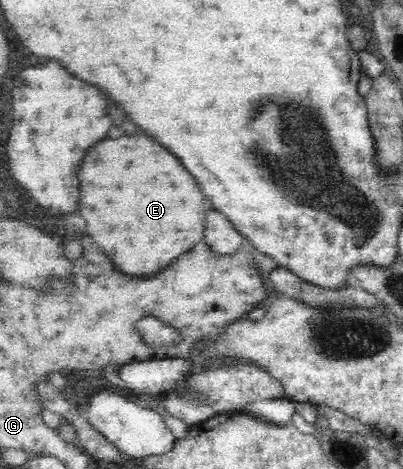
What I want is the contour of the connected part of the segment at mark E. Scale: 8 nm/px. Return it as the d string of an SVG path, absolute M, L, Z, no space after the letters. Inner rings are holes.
M144 133L120 139L104 139L94 145L86 153L86 159L80 167L80 191L80 215L86 219L90 237L102 247L106 257L110 257L110 261L130 277L156 275L204 237L206 211L200 187L170 151L148 139Z

